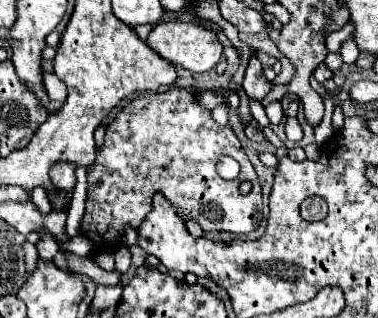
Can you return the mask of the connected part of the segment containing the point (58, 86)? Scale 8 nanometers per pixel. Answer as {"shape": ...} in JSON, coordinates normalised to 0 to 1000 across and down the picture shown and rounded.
{"shape":[[[114,220],[108,226],[108,252],[114,252],[114,270],[124,283],[124,302],[135,308],[135,321],[156,321],[167,327],[172,321],[172,302],[177,302],[177,277],[161,252],[151,252],[146,226],[124,226]]]}

